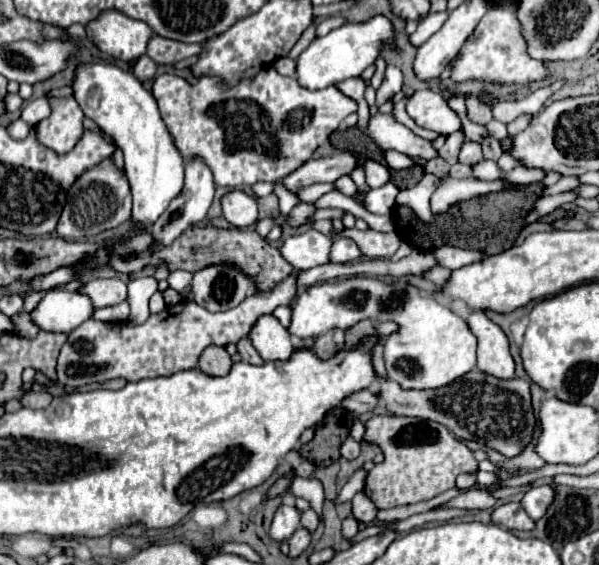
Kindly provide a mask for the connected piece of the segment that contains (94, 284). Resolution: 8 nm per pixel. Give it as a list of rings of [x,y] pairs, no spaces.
[[[95,278],[87,282],[81,292],[91,296],[91,302],[95,308],[115,306],[123,300],[127,300],[127,284],[119,278]]]

